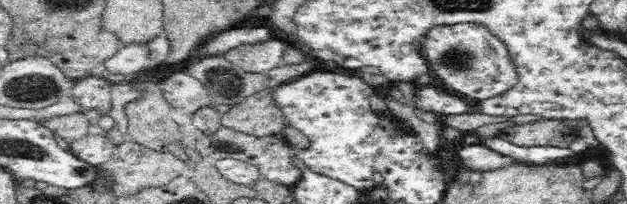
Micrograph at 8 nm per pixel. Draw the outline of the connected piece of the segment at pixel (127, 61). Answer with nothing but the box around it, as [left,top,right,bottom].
[104,42,156,77]

